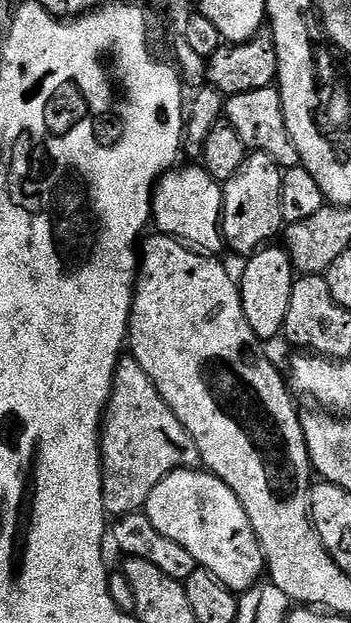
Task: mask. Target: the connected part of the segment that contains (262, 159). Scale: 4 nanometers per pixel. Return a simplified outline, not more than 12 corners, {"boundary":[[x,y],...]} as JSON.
{"boundary":[[253,151],[223,185],[222,231],[258,252],[285,223],[285,173]]}

